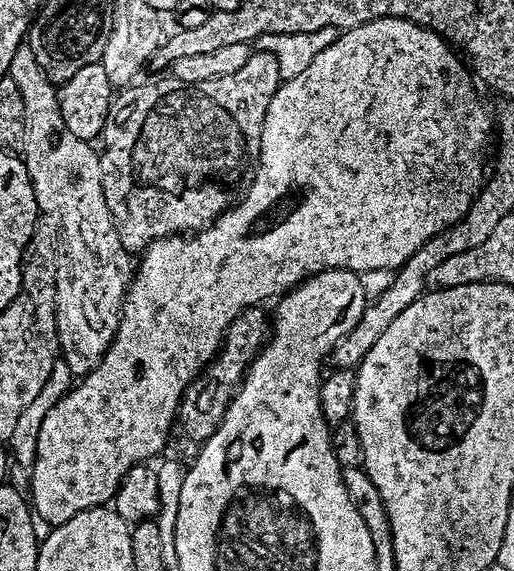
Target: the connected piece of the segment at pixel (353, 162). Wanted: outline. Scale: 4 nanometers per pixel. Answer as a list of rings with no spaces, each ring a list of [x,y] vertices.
[[[394,18],[372,20],[357,28],[341,31],[336,41],[326,46],[326,50],[322,50],[322,54],[318,54],[318,58],[314,58],[314,62],[310,62],[310,66],[306,66],[306,70],[302,70],[298,78],[290,78],[281,83],[280,89],[276,91],[266,110],[262,126],[260,159],[251,177],[252,185],[251,180],[247,185],[248,193],[245,196],[243,193],[232,207],[226,209],[207,228],[202,228],[187,238],[180,234],[163,236],[161,240],[155,240],[144,249],[139,257],[140,264],[138,260],[135,265],[124,307],[120,310],[120,325],[106,354],[100,360],[100,365],[71,387],[44,417],[38,431],[36,461],[30,469],[30,504],[36,514],[55,526],[74,518],[74,514],[84,512],[88,508],[107,505],[119,490],[122,478],[134,465],[151,461],[151,456],[158,455],[168,440],[168,431],[177,423],[180,400],[184,397],[185,390],[195,376],[199,376],[206,365],[216,357],[216,351],[224,341],[230,322],[234,322],[234,318],[238,318],[242,310],[263,305],[263,300],[268,300],[271,296],[279,298],[308,277],[325,272],[328,268],[345,268],[357,274],[366,270],[400,268],[427,240],[448,231],[468,213],[486,180],[484,143],[488,140],[488,131],[491,128],[493,131],[494,120],[488,117],[488,112],[480,100],[466,101],[464,112],[452,116],[452,72],[460,68],[455,55],[457,56],[457,53],[444,37],[437,32],[431,32],[429,28],[423,28],[421,24]]]

